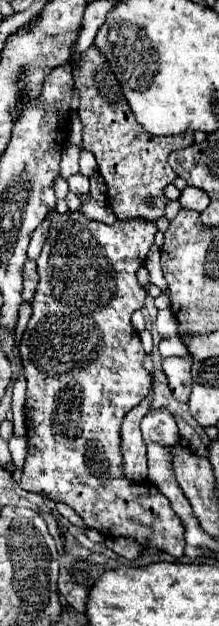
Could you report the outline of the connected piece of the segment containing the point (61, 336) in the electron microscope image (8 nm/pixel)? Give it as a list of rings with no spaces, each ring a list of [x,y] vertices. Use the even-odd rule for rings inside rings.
[[[56,211],[50,213],[50,219],[52,219],[52,227],[50,227],[48,241],[46,241],[46,247],[44,247],[44,257],[46,257],[44,261],[48,261],[48,263],[38,263],[40,285],[38,285],[38,295],[34,297],[34,313],[32,313],[32,317],[28,321],[28,327],[26,327],[24,335],[22,335],[22,341],[20,341],[20,355],[22,355],[22,363],[24,363],[24,377],[26,377],[26,383],[28,383],[28,389],[26,389],[26,407],[24,407],[26,429],[28,429],[28,435],[26,435],[28,437],[28,455],[26,455],[26,463],[24,463],[20,487],[26,489],[26,491],[32,491],[32,493],[38,493],[38,495],[42,495],[42,497],[46,497],[50,501],[62,501],[62,503],[66,503],[68,507],[72,507],[84,519],[84,523],[90,529],[96,529],[96,531],[100,531],[106,537],[108,537],[108,531],[110,531],[110,537],[132,537],[132,539],[136,539],[144,547],[152,545],[152,549],[160,549],[160,551],[166,551],[166,553],[170,553],[174,557],[182,557],[184,555],[184,547],[186,547],[182,519],[172,511],[170,505],[166,505],[166,497],[160,491],[140,491],[144,485],[128,481],[128,477],[124,477],[122,471],[120,471],[122,469],[122,449],[120,449],[120,425],[122,425],[122,417],[148,395],[150,385],[152,385],[152,375],[142,365],[146,353],[142,349],[140,337],[136,335],[136,331],[134,331],[134,327],[130,323],[130,315],[136,309],[144,307],[146,293],[144,293],[144,289],[136,281],[136,271],[144,265],[146,253],[148,253],[148,249],[154,243],[154,235],[156,235],[158,227],[152,225],[152,223],[146,223],[146,221],[114,223],[110,227],[110,225],[100,223],[100,221],[86,219],[82,213],[58,215]]]

